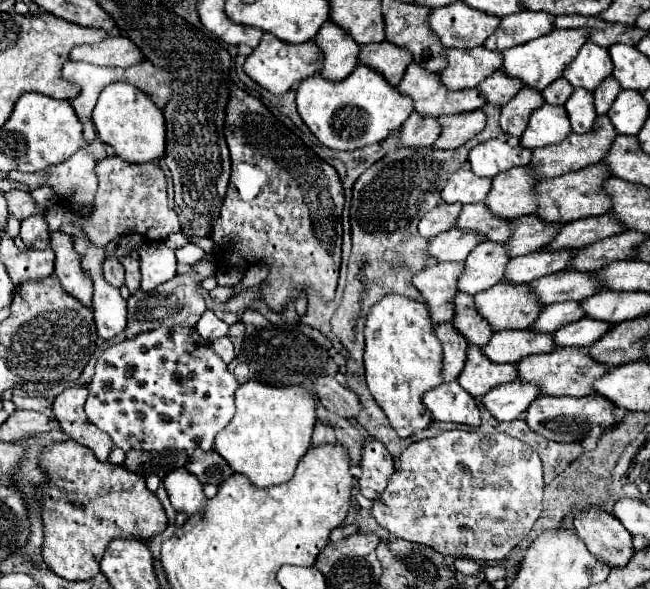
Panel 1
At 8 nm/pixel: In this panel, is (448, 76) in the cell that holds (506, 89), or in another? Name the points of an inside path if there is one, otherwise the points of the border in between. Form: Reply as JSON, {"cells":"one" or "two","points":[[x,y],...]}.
{"cells":"two","points":[[477,88],[487,77],[489,77],[489,75],[492,75],[493,73],[495,73],[495,71],[502,69]]}

